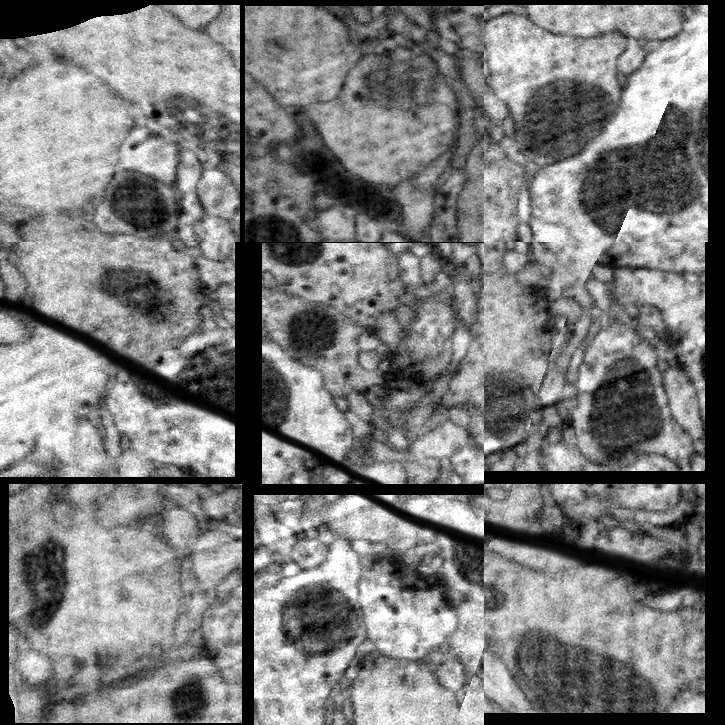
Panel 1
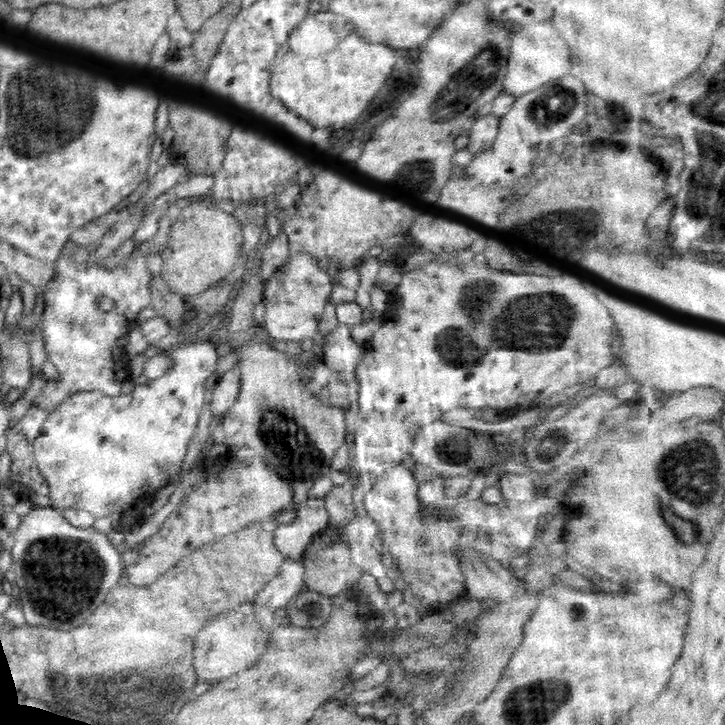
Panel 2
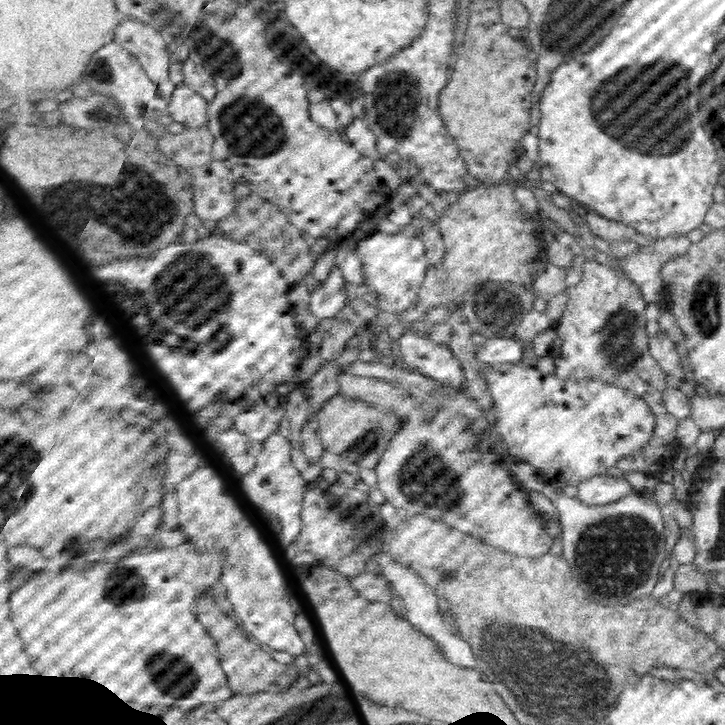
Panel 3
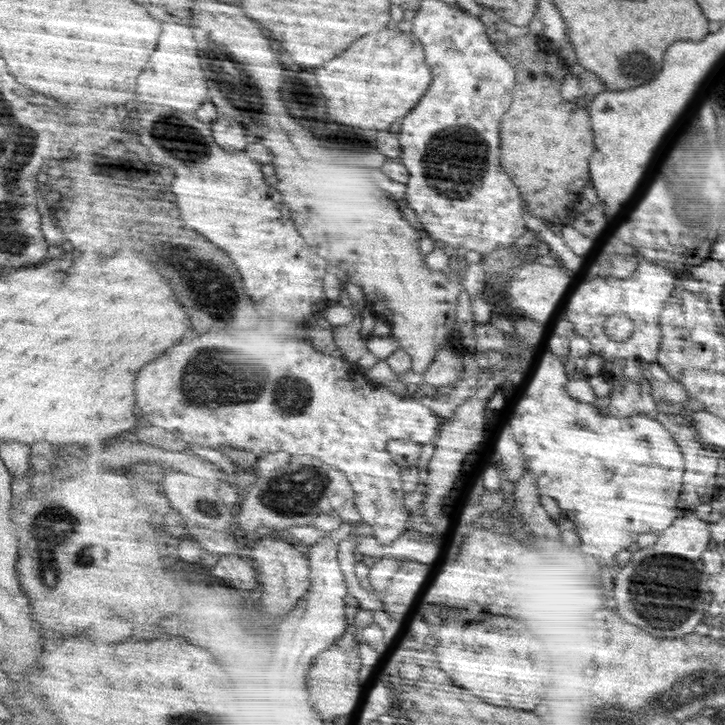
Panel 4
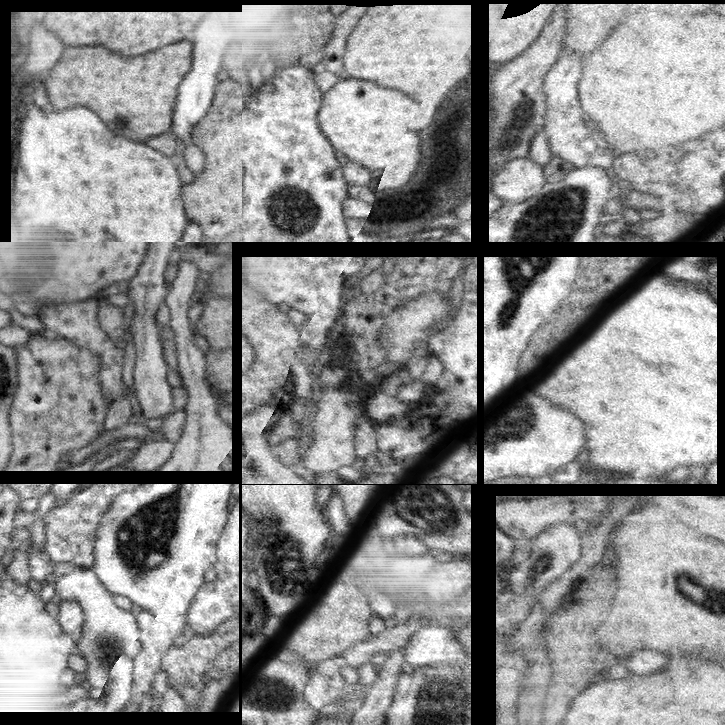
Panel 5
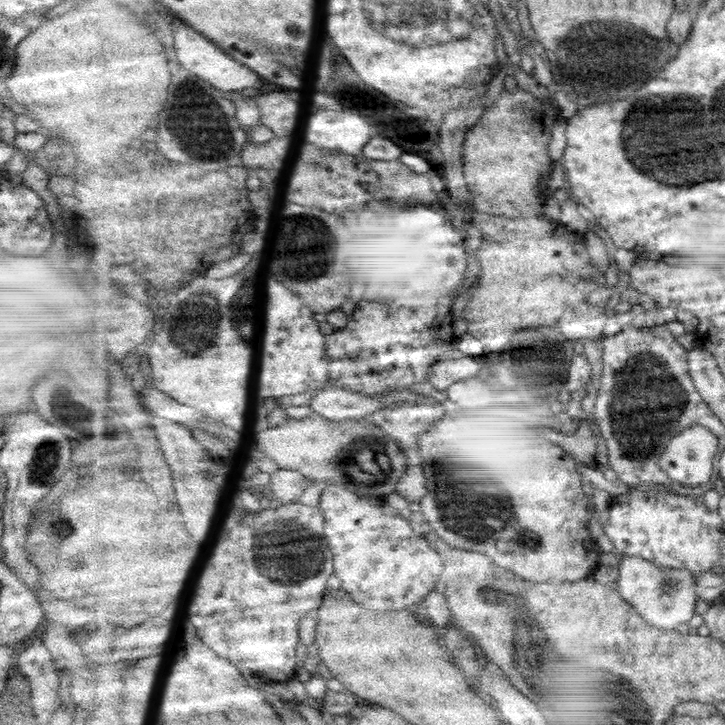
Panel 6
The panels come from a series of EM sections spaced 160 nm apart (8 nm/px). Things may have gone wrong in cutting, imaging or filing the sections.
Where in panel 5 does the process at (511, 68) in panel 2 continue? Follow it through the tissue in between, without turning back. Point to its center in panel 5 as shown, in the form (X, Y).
(567, 135)

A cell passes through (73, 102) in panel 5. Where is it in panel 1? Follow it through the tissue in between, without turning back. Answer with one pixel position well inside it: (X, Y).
(530, 69)

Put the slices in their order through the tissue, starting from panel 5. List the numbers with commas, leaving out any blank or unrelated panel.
5, 4, 2, 3, 1, 6

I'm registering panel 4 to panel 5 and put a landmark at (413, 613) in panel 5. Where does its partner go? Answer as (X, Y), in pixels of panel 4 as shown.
(333, 579)

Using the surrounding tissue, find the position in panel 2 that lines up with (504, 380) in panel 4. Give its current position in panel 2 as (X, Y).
(246, 330)

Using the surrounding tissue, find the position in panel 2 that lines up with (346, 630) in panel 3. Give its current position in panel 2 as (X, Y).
(324, 653)

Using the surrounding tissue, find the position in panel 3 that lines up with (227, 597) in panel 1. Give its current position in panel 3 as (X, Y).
(204, 491)

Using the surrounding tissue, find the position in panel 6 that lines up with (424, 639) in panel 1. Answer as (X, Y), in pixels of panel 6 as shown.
(401, 578)

